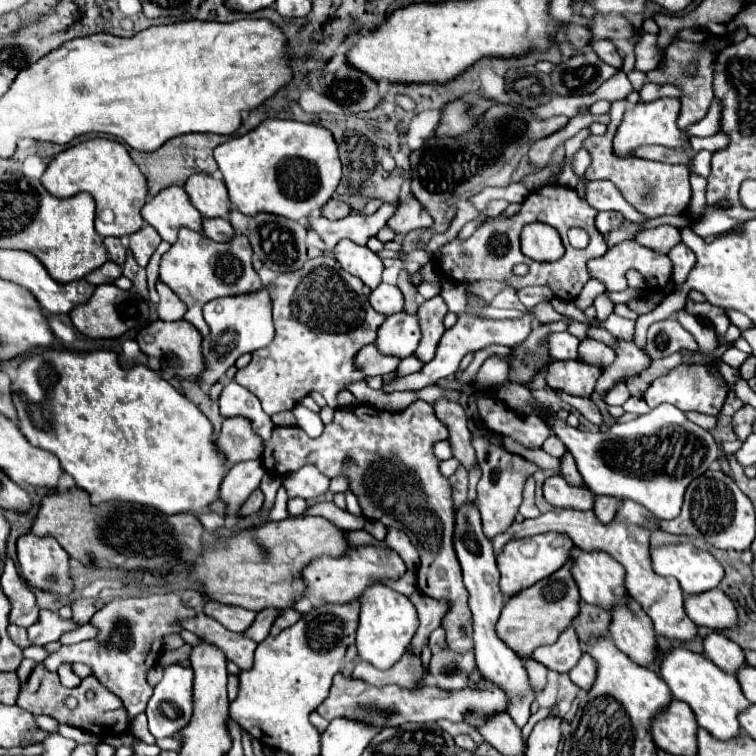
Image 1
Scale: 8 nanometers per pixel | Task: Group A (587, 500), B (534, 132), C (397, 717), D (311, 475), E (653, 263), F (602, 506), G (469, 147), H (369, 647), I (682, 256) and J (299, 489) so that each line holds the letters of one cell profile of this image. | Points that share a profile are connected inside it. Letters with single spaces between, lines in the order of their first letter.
A
B G
C
D J
E
F
H
I

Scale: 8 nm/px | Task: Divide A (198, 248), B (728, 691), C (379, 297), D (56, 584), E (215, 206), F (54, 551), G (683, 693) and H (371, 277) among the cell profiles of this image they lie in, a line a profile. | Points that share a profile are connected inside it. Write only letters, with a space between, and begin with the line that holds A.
A
B G
C
D F
E
H

